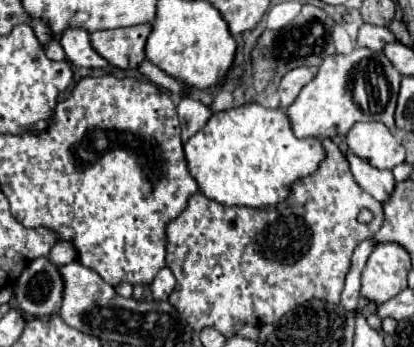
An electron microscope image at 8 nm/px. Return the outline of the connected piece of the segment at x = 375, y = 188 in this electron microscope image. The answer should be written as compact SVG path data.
M347 152L347 158L349 158L351 172L353 172L357 184L365 192L369 192L375 200L387 202L395 190L395 184L397 184L393 178L393 172L391 170L377 170L367 160L357 158L353 152Z

